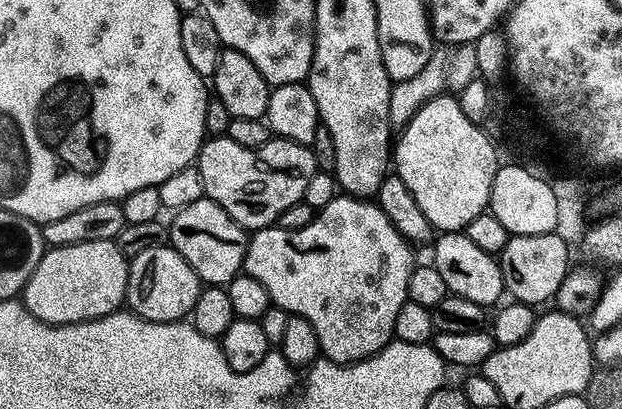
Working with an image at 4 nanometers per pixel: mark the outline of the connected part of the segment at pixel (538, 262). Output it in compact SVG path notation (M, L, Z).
M553 231L542 235L509 236L506 247L498 255L502 279L507 296L513 301L521 301L524 305L540 307L543 301L551 302L556 292L562 287L566 275L570 271L568 265L568 245Z

